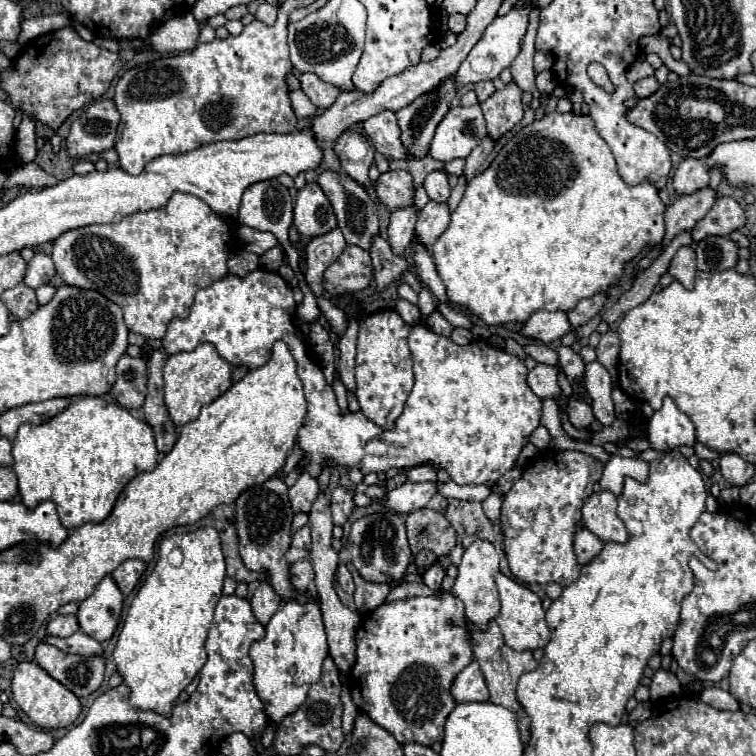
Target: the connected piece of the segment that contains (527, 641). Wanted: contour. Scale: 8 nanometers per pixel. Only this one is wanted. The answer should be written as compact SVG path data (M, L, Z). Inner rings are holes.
M501 571L495 573L495 583L497 583L499 595L501 595L501 611L495 617L495 621L499 623L499 629L505 637L505 643L517 651L525 651L525 649L533 651L537 647L543 649L549 643L551 631L545 623L545 611L541 607L541 599L531 589L519 585L515 579L505 577Z

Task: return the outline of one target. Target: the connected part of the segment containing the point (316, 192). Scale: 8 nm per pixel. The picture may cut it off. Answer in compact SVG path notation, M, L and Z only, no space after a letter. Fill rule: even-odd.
M315 181L307 183L297 193L293 209L293 225L303 237L319 237L337 227L333 207Z

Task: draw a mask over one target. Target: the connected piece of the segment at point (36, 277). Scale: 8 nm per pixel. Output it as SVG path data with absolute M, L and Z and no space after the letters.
M35 253L33 259L27 263L27 273L23 283L31 289L37 289L41 285L47 285L53 275L55 275L53 259L47 253Z

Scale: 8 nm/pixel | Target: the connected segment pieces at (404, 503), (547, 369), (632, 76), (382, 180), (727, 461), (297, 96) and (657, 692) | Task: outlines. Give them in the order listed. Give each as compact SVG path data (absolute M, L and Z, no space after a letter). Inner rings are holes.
M403 483L401 487L395 487L385 493L385 507L405 515L415 509L423 509L429 499L437 493L435 483Z
M537 365L533 371L529 371L529 387L533 393L541 399L555 399L561 395L561 387L557 383L561 367L559 365Z
M635 61L629 69L627 69L627 79L631 81L631 83L635 83L635 81L639 81L639 79L645 79L645 77L649 77L649 75L653 75L653 67L647 63L647 61Z
M385 171L373 183L373 187L375 187L377 199L389 211L413 205L415 185L413 185L411 173L407 173L407 171Z
M725 453L725 455L721 457L719 465L721 465L723 477L725 477L729 483L737 485L737 487L745 485L745 483L753 477L753 473L755 473L755 465L749 463L749 461L745 461L745 459L739 457L737 453Z
M301 89L291 91L289 99L297 117L313 117L317 113L317 107L309 101L309 97L305 97L305 93L301 93Z
M659 669L651 679L649 691L651 691L651 701L669 699L669 697L675 697L675 695L681 695L681 683L671 671Z

